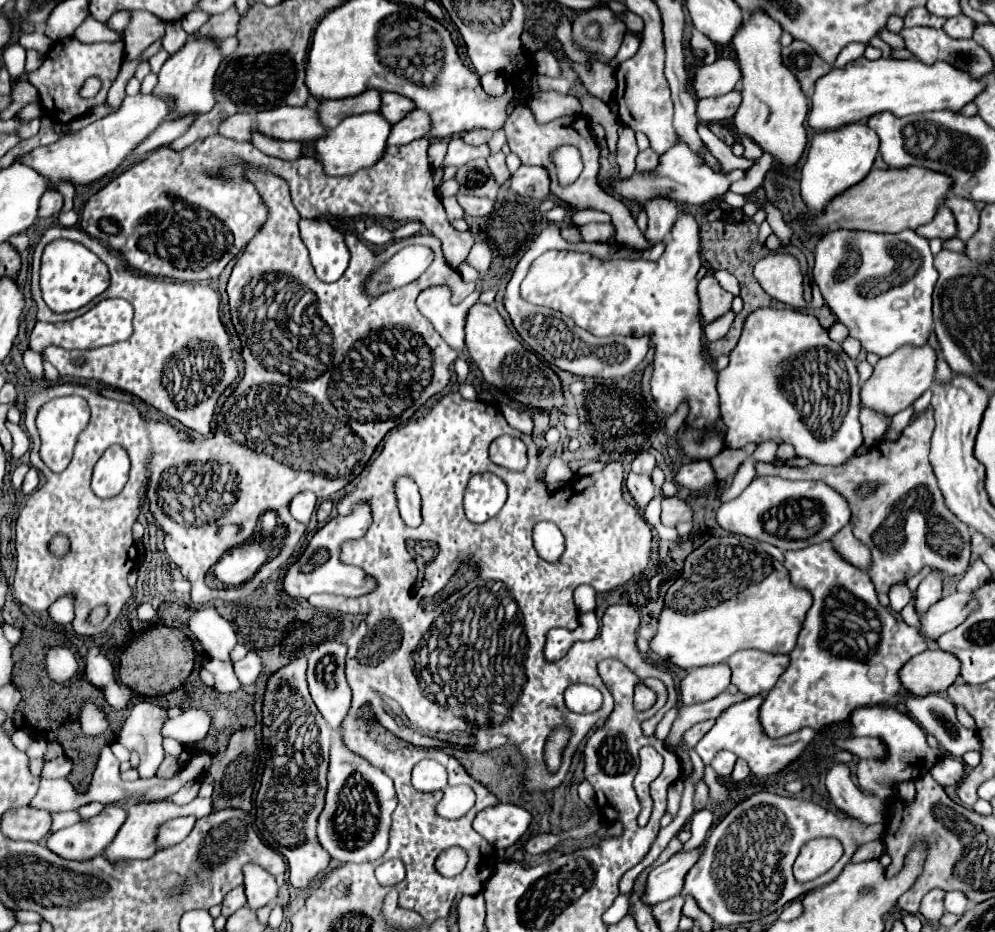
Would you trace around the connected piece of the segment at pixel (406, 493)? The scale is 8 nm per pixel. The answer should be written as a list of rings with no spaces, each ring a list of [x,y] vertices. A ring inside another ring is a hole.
[[[409,477],[398,479],[395,494],[404,523],[408,527],[418,527],[422,523],[422,515],[420,515],[420,493],[416,483]]]

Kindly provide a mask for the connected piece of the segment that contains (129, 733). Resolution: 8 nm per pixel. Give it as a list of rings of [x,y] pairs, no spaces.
[[[136,703],[126,717],[122,731],[118,735],[118,741],[128,749],[136,751],[140,757],[138,773],[142,779],[154,777],[156,769],[164,761],[162,725],[168,719],[166,709],[154,705],[154,703]]]

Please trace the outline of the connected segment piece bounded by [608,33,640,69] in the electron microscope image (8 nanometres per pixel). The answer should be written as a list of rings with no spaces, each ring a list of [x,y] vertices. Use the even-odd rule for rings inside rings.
[[[626,33],[622,45],[620,45],[620,51],[616,53],[616,57],[608,63],[612,69],[616,69],[620,63],[624,63],[626,59],[630,59],[636,51],[638,51],[638,45],[640,45],[640,37],[634,35],[634,33]]]

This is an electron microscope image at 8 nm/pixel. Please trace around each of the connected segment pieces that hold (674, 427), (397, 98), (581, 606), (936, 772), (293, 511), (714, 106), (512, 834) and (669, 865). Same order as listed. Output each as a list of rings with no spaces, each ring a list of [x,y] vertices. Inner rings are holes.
[[[683,402],[677,409],[677,411],[668,417],[665,421],[668,434],[672,439],[676,439],[676,434],[679,429],[683,426],[685,419],[688,414],[688,404]]]
[[[380,93],[380,113],[384,119],[388,119],[390,123],[396,123],[400,121],[400,117],[404,117],[410,109],[414,109],[416,105],[412,101],[408,101],[406,97],[402,95],[396,95],[396,93]]]
[[[578,585],[574,591],[574,603],[580,613],[594,611],[596,607],[596,591],[590,585]]]
[[[944,757],[929,772],[942,787],[948,787],[948,785],[958,785],[962,781],[964,767],[966,765],[962,761],[954,759],[954,757]]]
[[[304,491],[304,493],[298,493],[292,501],[290,501],[290,515],[300,521],[300,523],[308,523],[312,513],[316,509],[316,495],[312,491]]]
[[[732,91],[720,97],[708,97],[700,99],[696,105],[696,117],[700,123],[710,123],[710,121],[730,121],[740,107],[740,91]]]
[[[500,803],[478,813],[472,827],[496,849],[506,849],[526,833],[531,821],[532,815],[527,810]]]
[[[700,847],[688,853],[676,853],[666,863],[654,867],[646,879],[646,887],[642,895],[644,905],[652,907],[652,905],[658,905],[660,901],[676,897],[684,885],[684,875],[698,859],[698,855],[700,855]]]

